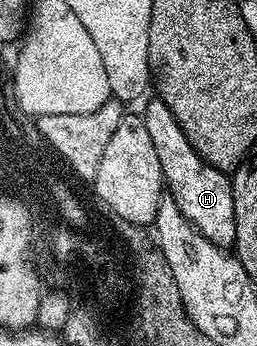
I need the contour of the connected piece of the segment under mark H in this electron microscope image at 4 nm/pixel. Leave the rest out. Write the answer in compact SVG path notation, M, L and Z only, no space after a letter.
M153 100L142 117L146 124L146 132L150 132L150 141L154 144L154 152L158 156L158 164L162 168L164 185L167 193L178 204L182 216L190 220L190 224L206 240L215 246L231 247L236 241L234 232L234 196L232 195L232 179L225 171L214 168L186 140L186 132L174 120L170 108L159 100Z

